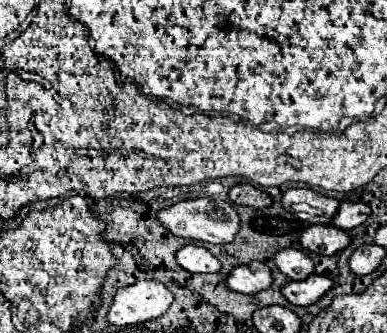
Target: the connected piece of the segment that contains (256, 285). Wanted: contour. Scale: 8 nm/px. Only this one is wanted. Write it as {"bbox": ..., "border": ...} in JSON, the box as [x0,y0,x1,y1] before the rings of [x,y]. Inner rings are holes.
{"bbox":[225,261,273,295],"border":[[[253,261],[249,265],[235,267],[231,271],[229,279],[225,281],[225,285],[229,289],[233,289],[237,293],[249,293],[249,295],[255,295],[255,293],[269,289],[271,283],[273,283],[271,269],[261,261]]]}

